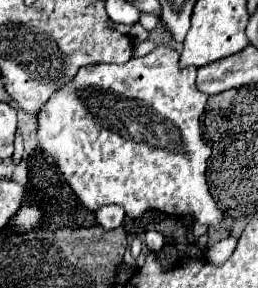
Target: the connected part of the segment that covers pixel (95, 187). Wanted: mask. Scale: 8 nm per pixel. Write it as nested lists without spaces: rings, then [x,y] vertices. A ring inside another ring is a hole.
[[[159,43],[151,53],[147,53],[145,57],[131,57],[127,63],[123,65],[85,65],[77,71],[77,75],[73,77],[73,81],[69,81],[65,87],[61,87],[59,91],[55,91],[49,101],[41,107],[39,115],[37,115],[37,129],[35,129],[35,139],[37,139],[37,147],[51,155],[61,171],[61,175],[67,179],[69,187],[75,191],[75,195],[79,197],[79,201],[89,209],[89,211],[97,211],[103,205],[119,205],[125,209],[125,215],[131,219],[137,219],[141,215],[145,215],[147,211],[161,211],[167,215],[183,215],[183,217],[191,217],[193,221],[197,221],[199,225],[205,225],[207,229],[213,227],[221,227],[225,223],[225,215],[223,211],[217,207],[217,203],[213,201],[211,193],[209,193],[209,185],[207,185],[207,159],[211,155],[209,145],[203,141],[201,137],[201,115],[207,103],[207,95],[201,93],[197,89],[195,83],[197,77],[197,67],[179,67],[179,53],[171,47],[171,43]]]

